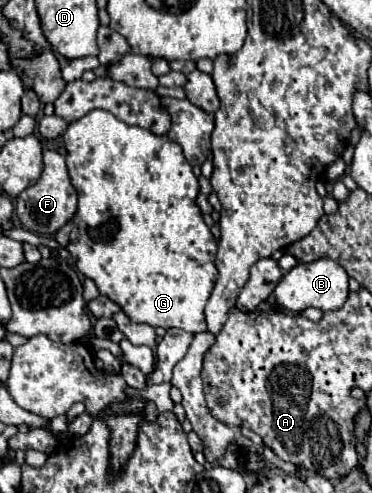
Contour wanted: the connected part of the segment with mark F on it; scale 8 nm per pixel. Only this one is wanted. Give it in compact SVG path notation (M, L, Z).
M45 150L43 152L43 174L37 184L29 186L17 196L17 218L21 220L23 228L41 234L41 236L53 236L77 210L77 192L71 184L65 156L61 156L57 150Z

